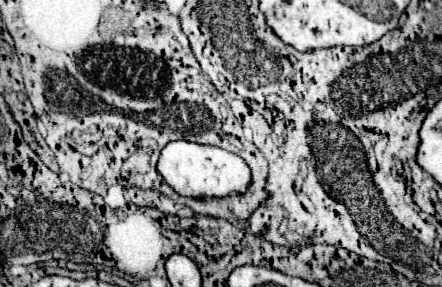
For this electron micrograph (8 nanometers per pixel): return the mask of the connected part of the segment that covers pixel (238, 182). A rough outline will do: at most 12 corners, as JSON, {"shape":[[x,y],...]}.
{"shape":[[189,141],[163,147],[157,171],[187,197],[243,193],[235,153]]}

